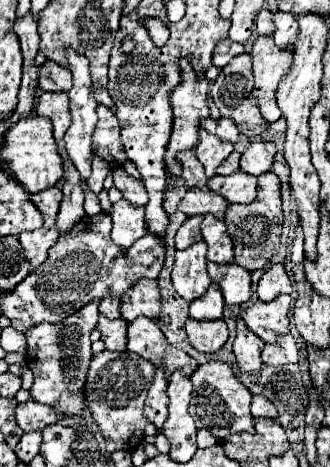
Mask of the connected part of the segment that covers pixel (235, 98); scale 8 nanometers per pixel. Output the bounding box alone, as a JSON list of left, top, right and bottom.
[212,52,272,136]

